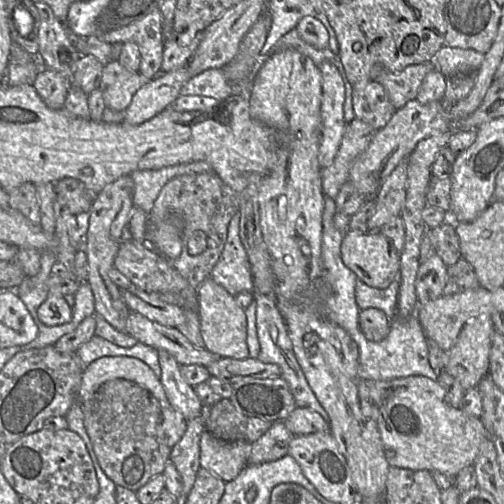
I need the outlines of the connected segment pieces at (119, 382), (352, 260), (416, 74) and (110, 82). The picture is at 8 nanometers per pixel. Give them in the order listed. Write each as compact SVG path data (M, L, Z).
M113 379L102 384L88 401L80 405L84 413L84 425L99 464L116 486L136 492L153 477L163 473L172 447L166 444L161 428L160 403L148 390L126 379Z
M348 229L344 232L341 244L343 263L352 270L358 279L376 289L386 289L395 280L400 269L400 253L393 242L381 230L361 232Z
M432 63L409 65L399 73L383 72L375 81L383 85L396 110L410 100L417 100L423 79L435 67Z
M112 60L102 71L99 89L106 107L115 111L125 111L134 94L148 82L149 79L139 71L130 71L117 60Z

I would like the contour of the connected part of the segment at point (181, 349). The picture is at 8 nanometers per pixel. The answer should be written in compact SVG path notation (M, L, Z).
M135 311L129 315L127 333L139 342L167 351L180 365L197 364L207 367L220 358L205 347L193 345L178 328L151 321Z

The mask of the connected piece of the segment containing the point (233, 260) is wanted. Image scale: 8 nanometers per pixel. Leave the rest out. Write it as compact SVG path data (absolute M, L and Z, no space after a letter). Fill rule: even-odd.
M238 212L229 223L227 240L211 277L233 296L244 291L253 291L251 265L240 239L240 215Z

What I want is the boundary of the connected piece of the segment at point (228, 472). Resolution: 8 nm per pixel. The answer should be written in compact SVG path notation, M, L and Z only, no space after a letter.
M205 430L200 439L200 467L231 482L247 465L251 446L246 439L227 442Z

